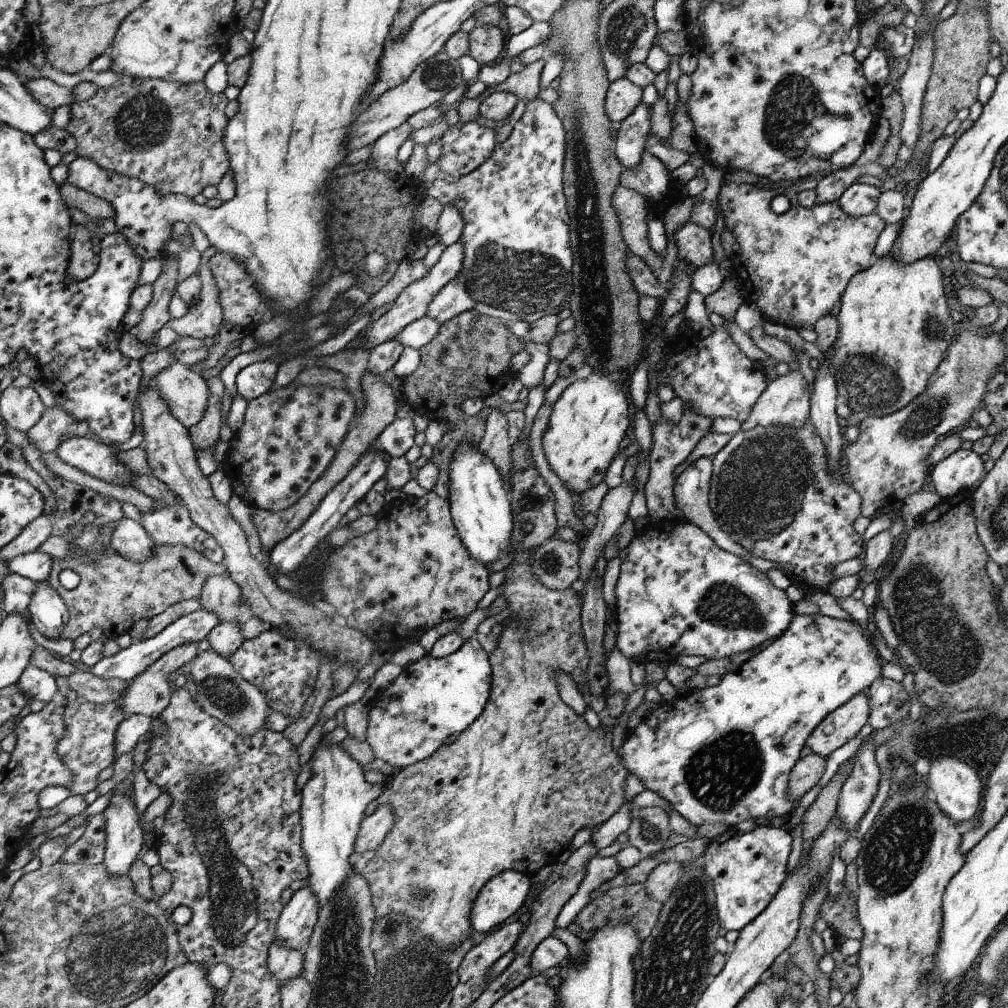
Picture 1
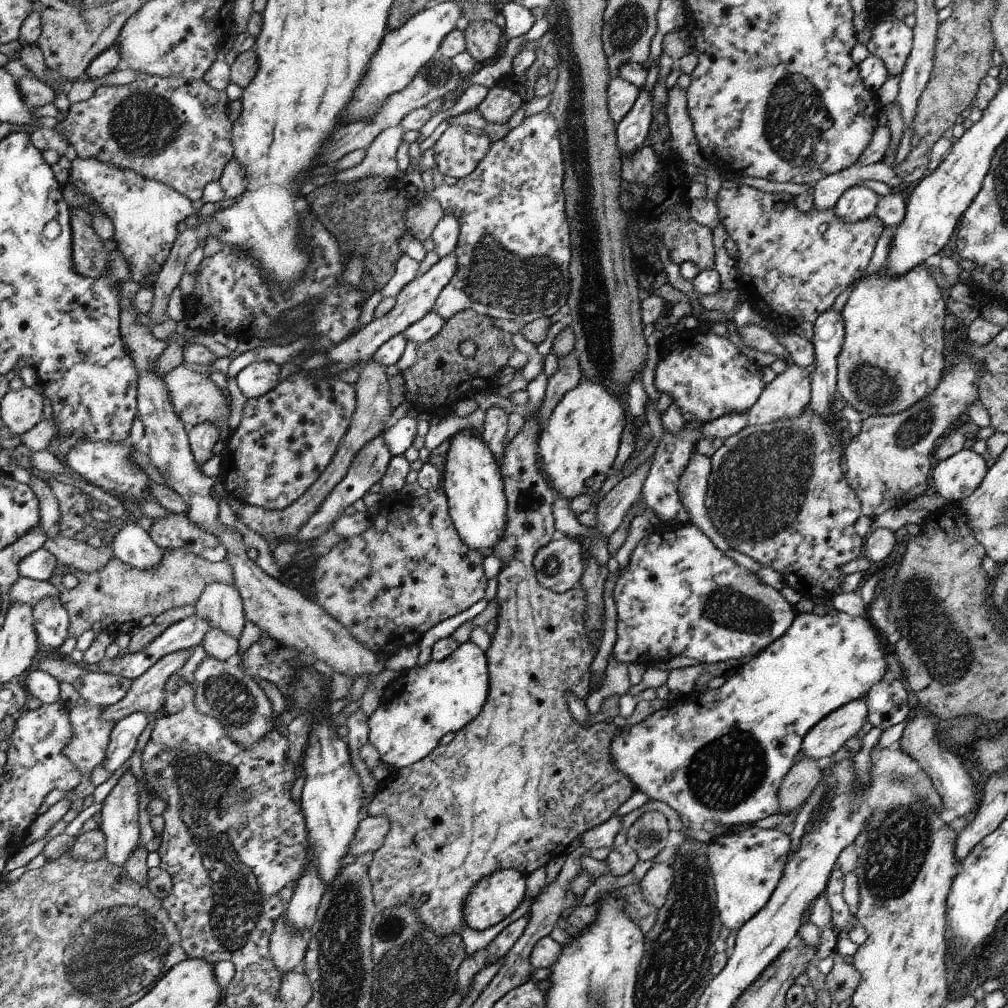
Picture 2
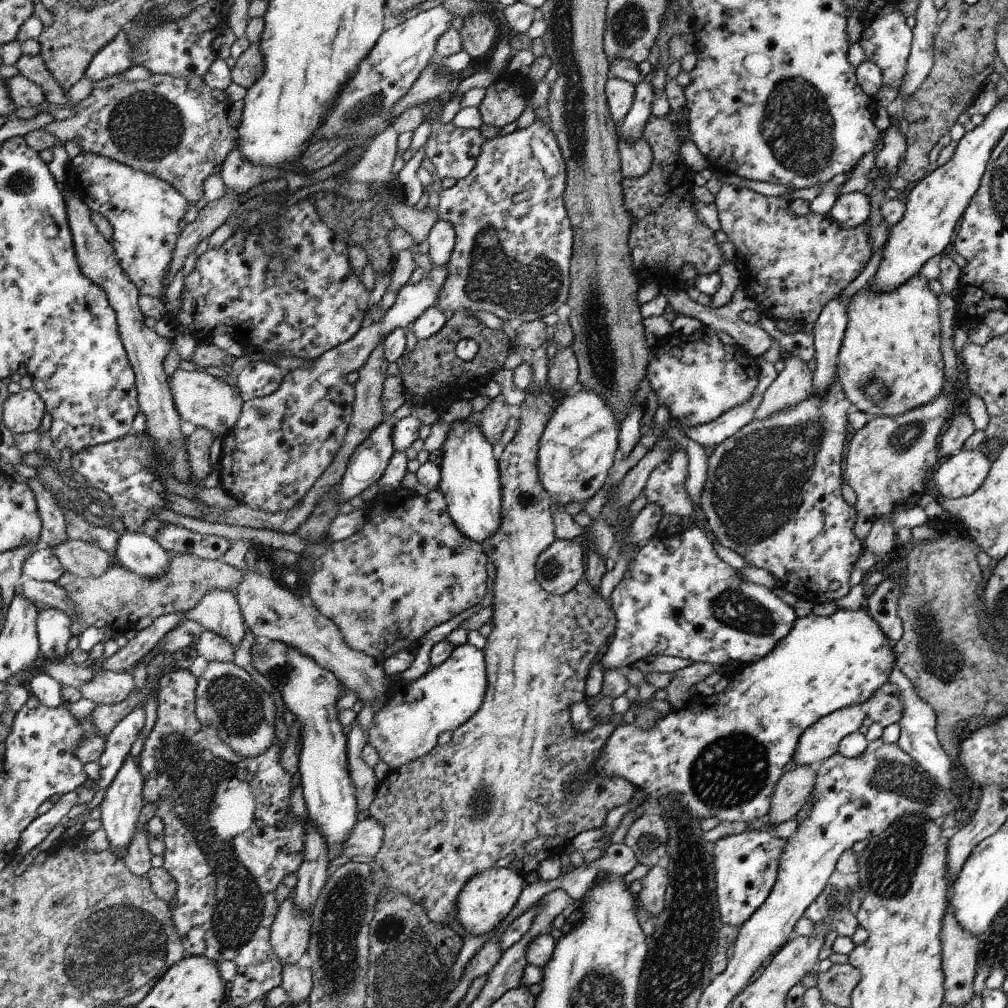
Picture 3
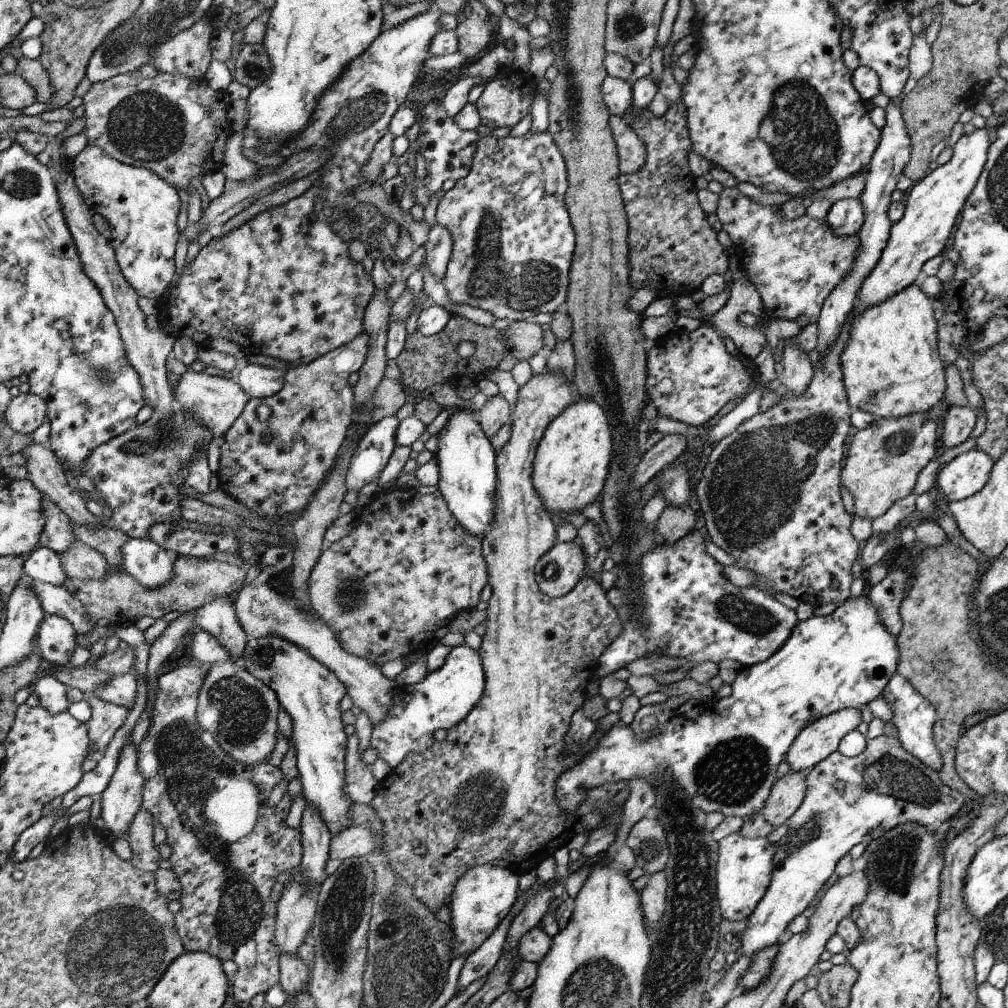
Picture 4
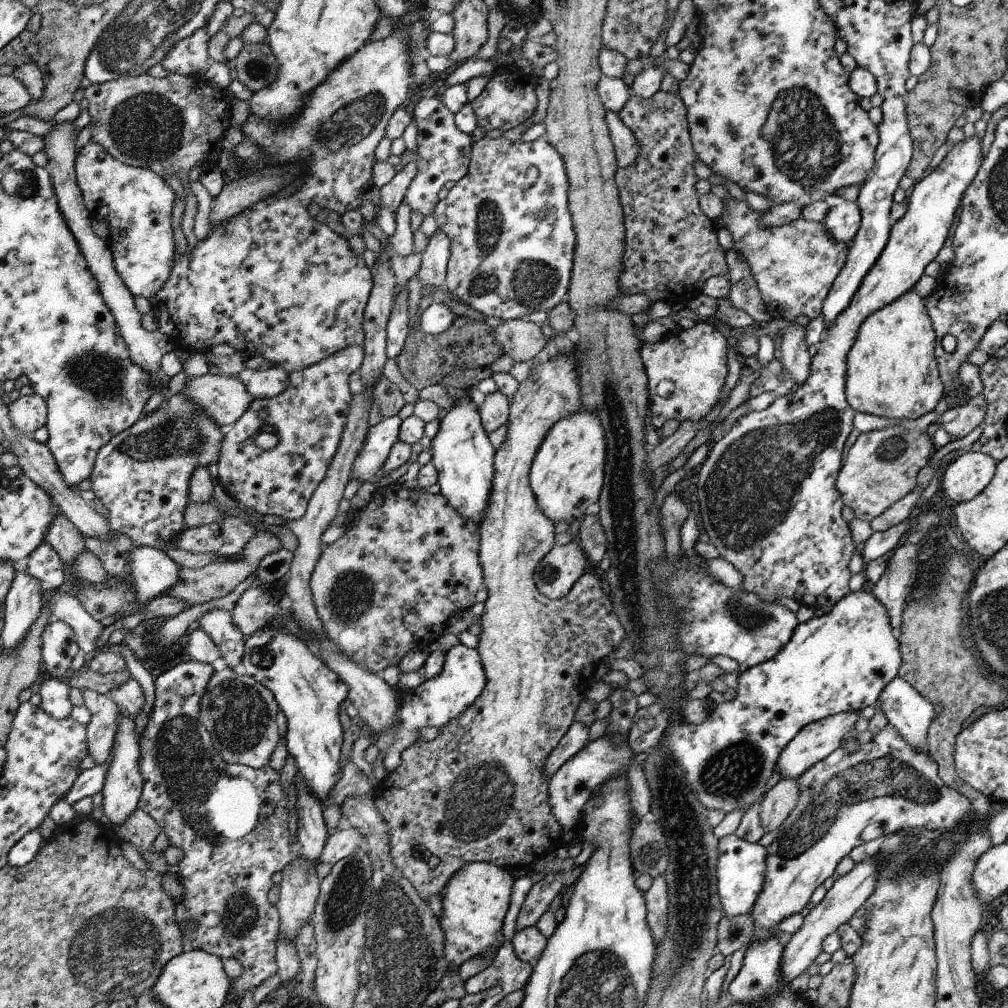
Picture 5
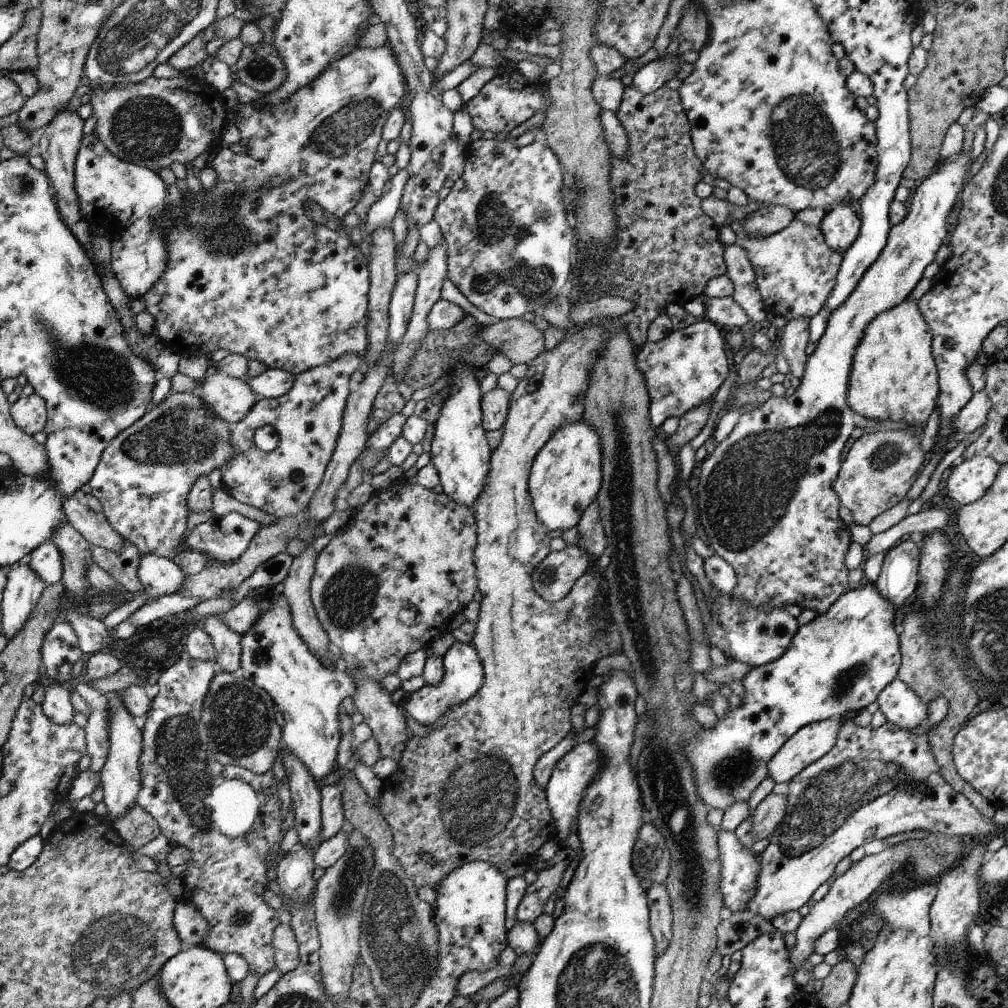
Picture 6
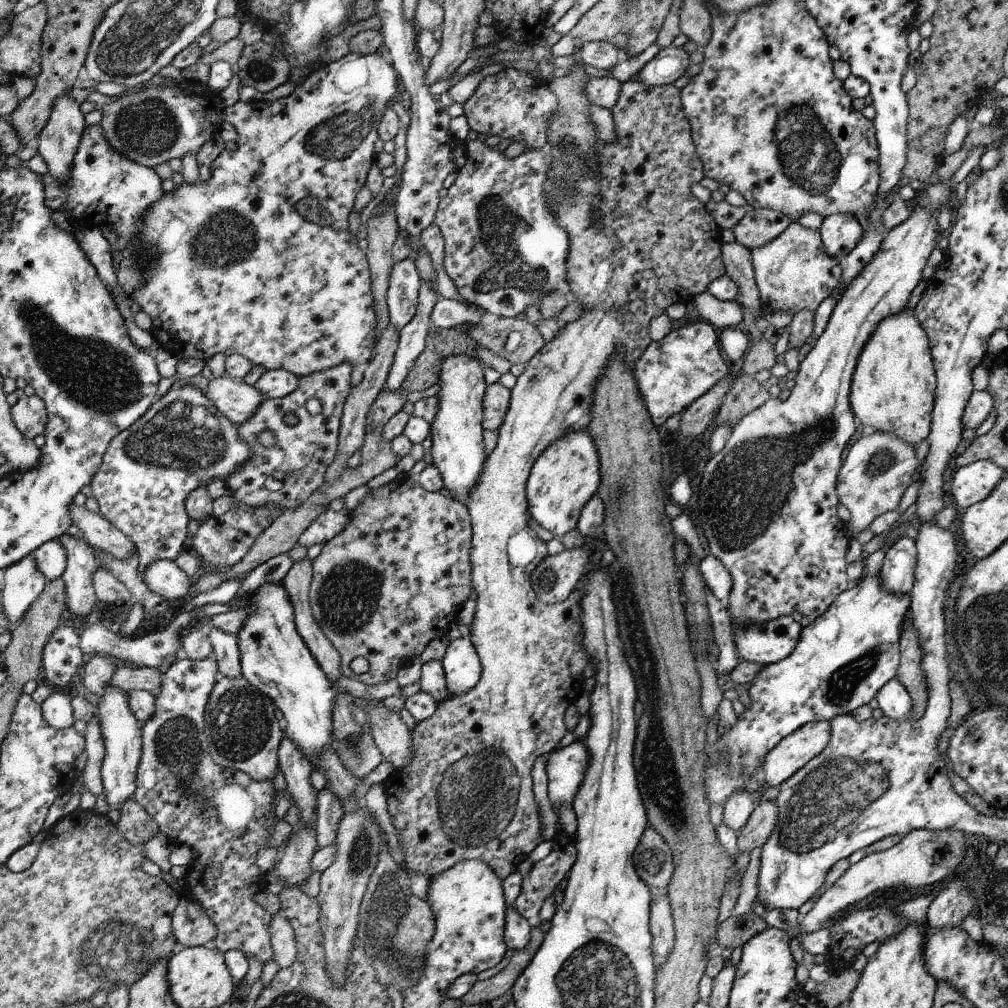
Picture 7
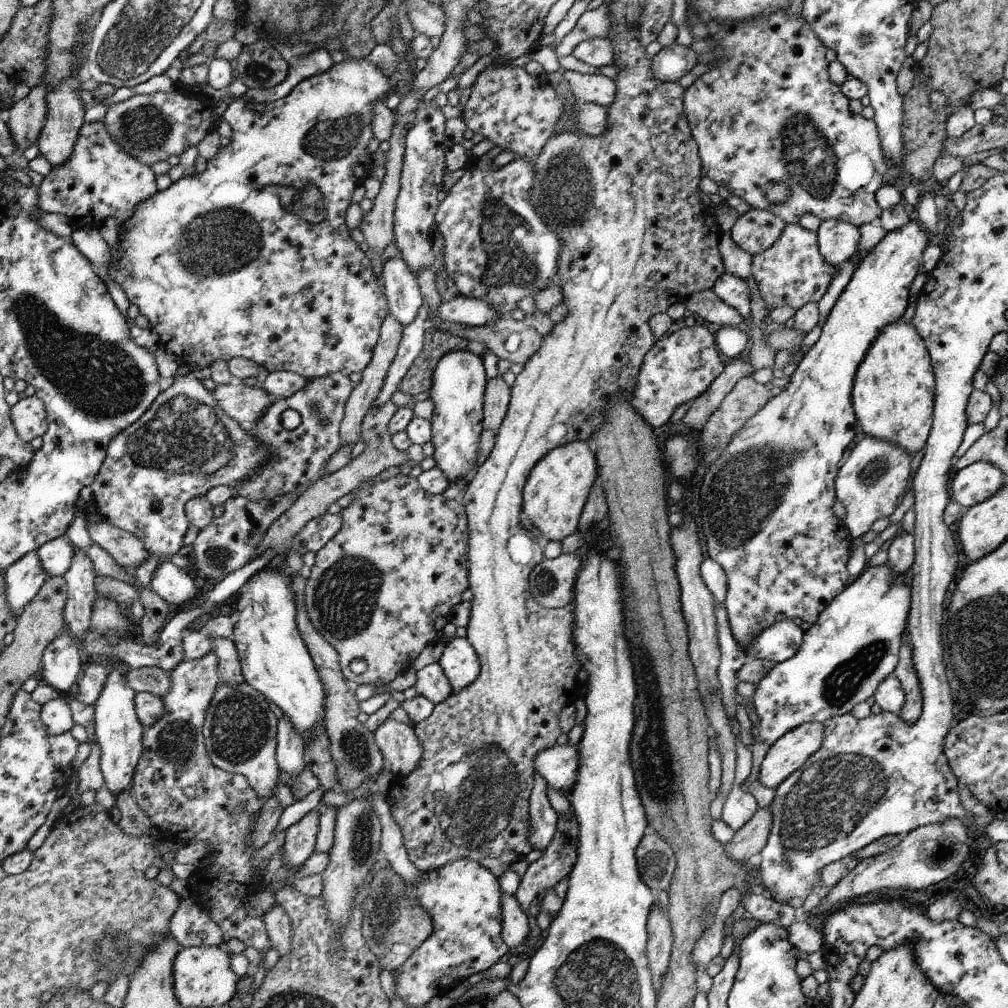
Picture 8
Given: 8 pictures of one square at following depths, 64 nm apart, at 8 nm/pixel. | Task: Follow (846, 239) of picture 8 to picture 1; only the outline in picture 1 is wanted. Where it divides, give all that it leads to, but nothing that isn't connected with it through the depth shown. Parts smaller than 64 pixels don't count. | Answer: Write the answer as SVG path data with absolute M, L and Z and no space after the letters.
M855 183L837 200L841 211L846 215L860 218L875 212L878 199L882 194L875 186Z

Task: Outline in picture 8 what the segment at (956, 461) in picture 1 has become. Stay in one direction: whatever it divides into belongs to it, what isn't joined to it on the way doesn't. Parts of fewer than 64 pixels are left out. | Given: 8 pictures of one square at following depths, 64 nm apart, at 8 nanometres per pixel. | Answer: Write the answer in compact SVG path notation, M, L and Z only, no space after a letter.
M978 461L954 471L951 498L965 509L993 497L1005 484L1005 474L992 463Z

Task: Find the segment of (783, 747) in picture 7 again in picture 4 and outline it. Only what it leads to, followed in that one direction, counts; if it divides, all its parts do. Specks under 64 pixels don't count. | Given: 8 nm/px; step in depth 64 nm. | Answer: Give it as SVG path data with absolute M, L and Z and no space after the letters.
M844 709L830 713L827 717L819 718L812 724L808 724L794 739L794 742L790 745L788 752L785 756L785 761L790 766L790 771L799 773L806 769L811 769L816 766L821 760L824 760L827 756L830 756L837 750L838 744L848 732L856 729L861 721L861 710L858 709Z

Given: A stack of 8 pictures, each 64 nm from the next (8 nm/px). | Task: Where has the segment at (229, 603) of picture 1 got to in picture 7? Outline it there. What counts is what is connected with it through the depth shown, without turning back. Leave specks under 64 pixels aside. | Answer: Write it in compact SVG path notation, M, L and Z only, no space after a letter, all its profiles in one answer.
M208 626L206 631L214 645L212 656L218 661L220 677L231 679L243 676L241 673L240 651L235 635L228 634L216 627Z

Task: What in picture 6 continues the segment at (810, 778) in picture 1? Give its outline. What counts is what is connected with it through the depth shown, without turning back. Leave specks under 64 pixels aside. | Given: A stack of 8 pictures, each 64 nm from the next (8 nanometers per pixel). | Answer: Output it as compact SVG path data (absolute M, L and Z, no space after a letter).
M772 791L757 805L751 814L751 832L756 834L755 841L769 838L778 828L779 822L784 818L787 802L785 794L776 794Z

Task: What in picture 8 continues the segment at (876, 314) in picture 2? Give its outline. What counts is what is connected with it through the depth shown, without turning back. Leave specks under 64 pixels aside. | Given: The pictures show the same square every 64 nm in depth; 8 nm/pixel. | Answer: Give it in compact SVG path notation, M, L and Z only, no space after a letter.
M896 321L885 326L874 339L865 354L864 360L855 372L852 387L852 404L856 418L868 437L874 437L903 448L913 458L925 448L933 423L933 404L935 399L935 374L925 342L918 336L912 323Z

